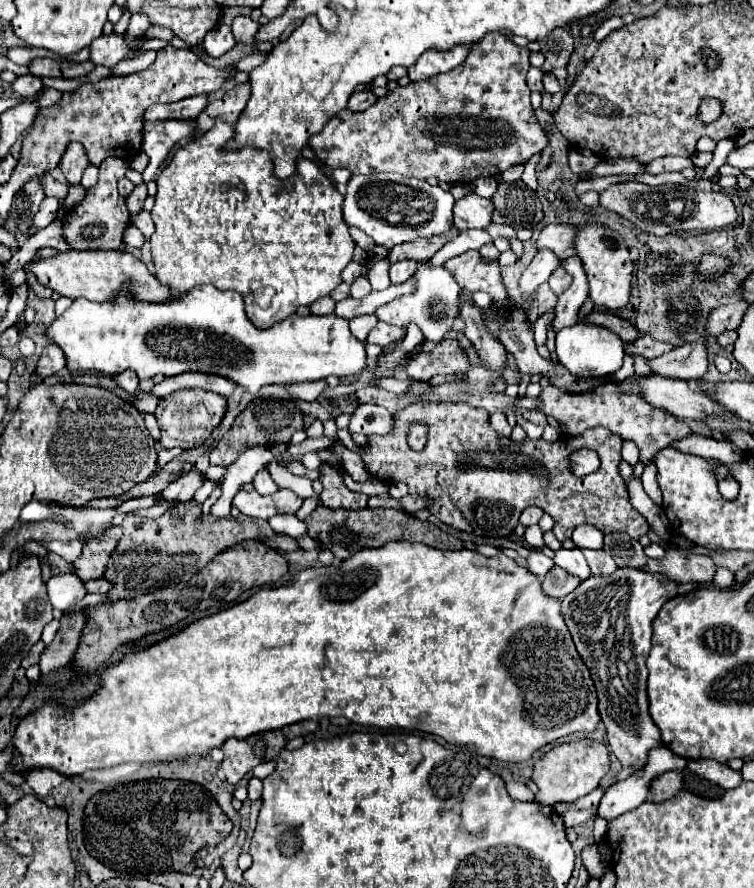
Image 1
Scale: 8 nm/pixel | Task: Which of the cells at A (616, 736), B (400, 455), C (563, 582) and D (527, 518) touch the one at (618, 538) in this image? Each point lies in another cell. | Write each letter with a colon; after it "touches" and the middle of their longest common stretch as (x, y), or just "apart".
A: touches (631, 567)
B: touches (623, 532)
C: apart
D: apart

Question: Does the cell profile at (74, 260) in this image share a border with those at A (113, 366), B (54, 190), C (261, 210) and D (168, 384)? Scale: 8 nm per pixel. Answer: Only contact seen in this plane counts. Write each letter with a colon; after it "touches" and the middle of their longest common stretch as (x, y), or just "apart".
A: touches (117, 289)
B: apart
C: touches (166, 287)
D: apart

